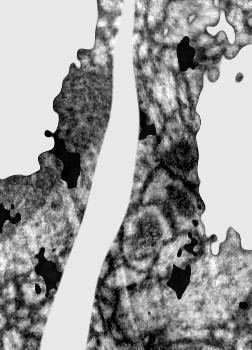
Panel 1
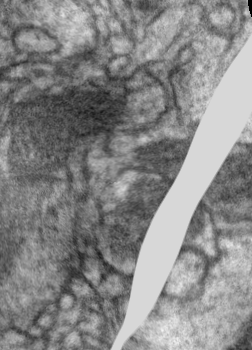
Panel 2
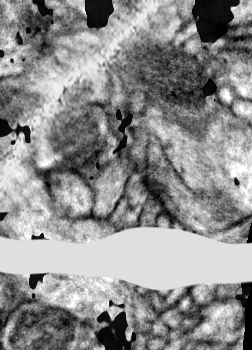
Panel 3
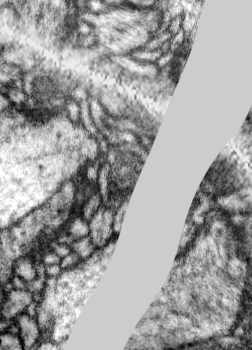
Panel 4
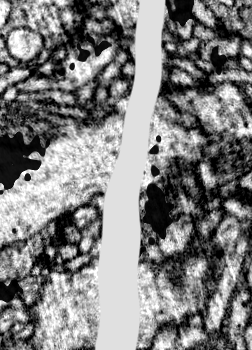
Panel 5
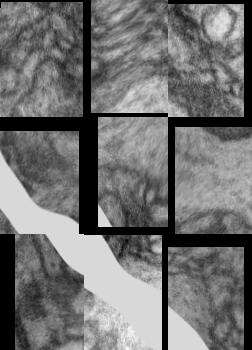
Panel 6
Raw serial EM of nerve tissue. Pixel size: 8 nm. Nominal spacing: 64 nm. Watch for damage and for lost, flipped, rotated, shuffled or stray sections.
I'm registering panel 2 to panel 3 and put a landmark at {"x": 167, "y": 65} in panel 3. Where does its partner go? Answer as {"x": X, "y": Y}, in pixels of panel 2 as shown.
{"x": 47, "y": 114}

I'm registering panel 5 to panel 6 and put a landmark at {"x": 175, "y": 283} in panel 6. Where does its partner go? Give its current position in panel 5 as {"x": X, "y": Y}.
{"x": 59, "y": 284}

